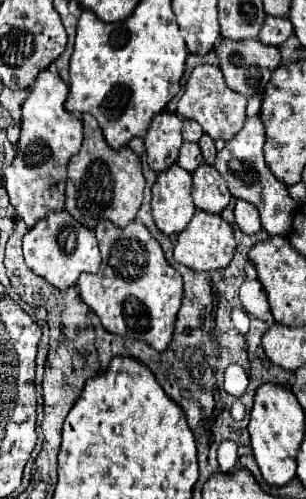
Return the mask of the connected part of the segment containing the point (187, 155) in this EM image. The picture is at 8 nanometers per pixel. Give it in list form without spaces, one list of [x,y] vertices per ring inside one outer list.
[[[183,141],[177,163],[179,163],[185,171],[193,173],[193,171],[203,163],[203,157],[201,157],[201,149],[199,149],[199,145],[197,145],[197,143],[187,143],[187,141]]]

